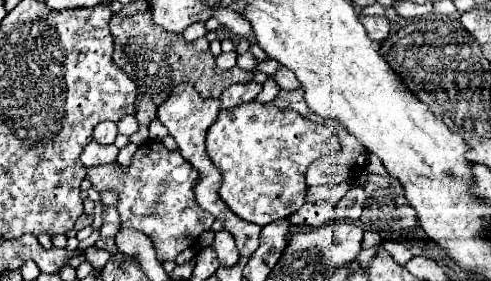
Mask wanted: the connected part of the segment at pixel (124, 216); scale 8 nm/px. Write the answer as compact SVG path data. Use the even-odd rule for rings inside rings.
M144 142L128 166L114 162L108 166L86 168L86 178L98 192L116 192L120 228L134 228L144 232L152 240L156 258L160 262L174 260L182 250L194 246L198 236L210 230L214 222L214 216L204 212L194 200L192 186L198 180L198 172L192 170L192 166L178 150L170 152L162 146L162 142Z

